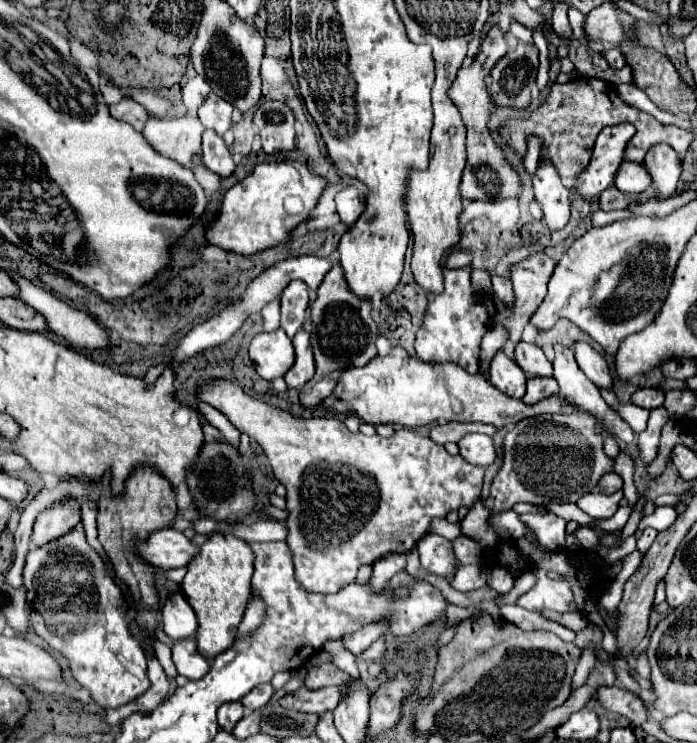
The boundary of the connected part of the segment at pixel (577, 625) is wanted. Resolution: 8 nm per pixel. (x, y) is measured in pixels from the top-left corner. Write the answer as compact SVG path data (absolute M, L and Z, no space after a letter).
M544 610L541 612L541 615L551 619L552 621L557 621L561 623L563 626L577 632L584 628L588 624L587 618L583 617L582 614L565 614L561 615L559 613L555 613L553 611Z

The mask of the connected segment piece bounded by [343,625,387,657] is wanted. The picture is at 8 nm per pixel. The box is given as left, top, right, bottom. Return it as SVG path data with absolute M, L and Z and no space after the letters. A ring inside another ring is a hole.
M373 625L371 627L363 627L361 631L357 631L353 635L345 635L343 637L343 647L347 651L351 651L355 657L359 657L377 637L381 637L385 633L387 633L387 625L381 625L381 627L377 625L377 629L373 629Z

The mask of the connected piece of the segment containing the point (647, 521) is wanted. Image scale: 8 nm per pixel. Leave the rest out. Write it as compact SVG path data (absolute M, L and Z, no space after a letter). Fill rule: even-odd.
M657 507L655 513L643 517L641 523L643 523L643 527L649 525L649 527L653 527L655 531L665 531L665 529L669 529L669 527L675 523L675 519L677 519L675 507Z

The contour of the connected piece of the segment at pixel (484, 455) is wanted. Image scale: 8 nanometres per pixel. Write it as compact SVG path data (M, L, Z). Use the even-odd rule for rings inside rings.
M469 433L465 435L459 443L461 449L461 457L465 461L469 461L471 465L479 465L479 467L489 467L495 463L497 459L497 451L493 447L493 439L481 433Z

